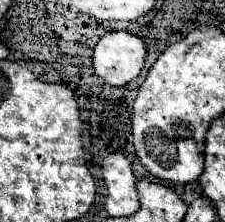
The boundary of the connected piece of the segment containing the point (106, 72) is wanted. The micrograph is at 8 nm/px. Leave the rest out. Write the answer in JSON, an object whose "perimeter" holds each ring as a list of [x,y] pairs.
{"perimeter":[[[113,31],[113,33],[107,33],[93,49],[93,67],[95,67],[95,73],[107,81],[107,85],[119,87],[139,77],[145,57],[147,57],[147,45],[143,43],[141,37],[135,37],[129,31]]]}

